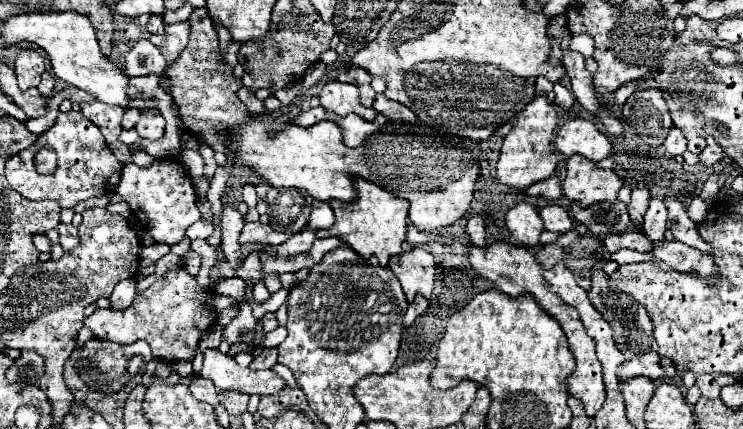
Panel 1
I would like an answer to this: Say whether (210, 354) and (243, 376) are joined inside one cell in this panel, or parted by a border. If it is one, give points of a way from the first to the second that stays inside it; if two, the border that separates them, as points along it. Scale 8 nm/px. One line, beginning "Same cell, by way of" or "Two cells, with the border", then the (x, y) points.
Same cell, by way of (225, 365)

